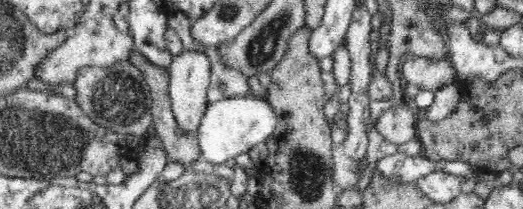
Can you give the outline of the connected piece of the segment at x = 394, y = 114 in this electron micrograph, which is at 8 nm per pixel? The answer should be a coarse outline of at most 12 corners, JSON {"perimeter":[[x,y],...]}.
{"perimeter":[[407,105],[378,117],[376,130],[398,146],[417,137]]}

